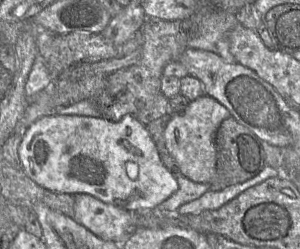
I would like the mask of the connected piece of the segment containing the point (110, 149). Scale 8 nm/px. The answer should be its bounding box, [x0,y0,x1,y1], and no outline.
[18,115,178,212]

